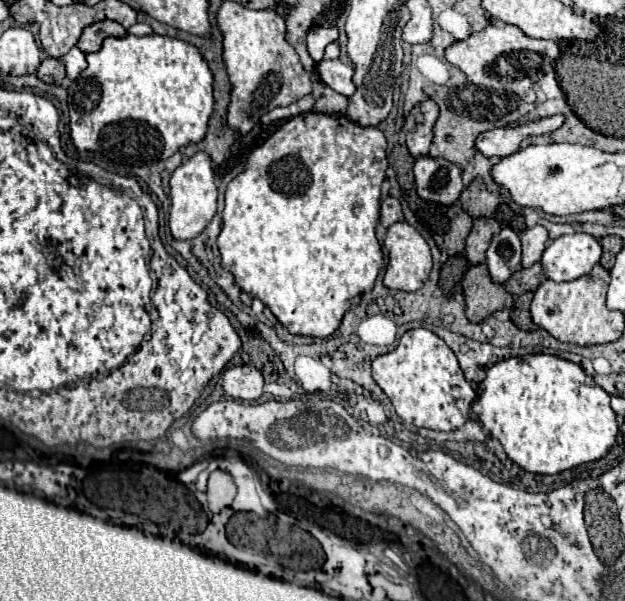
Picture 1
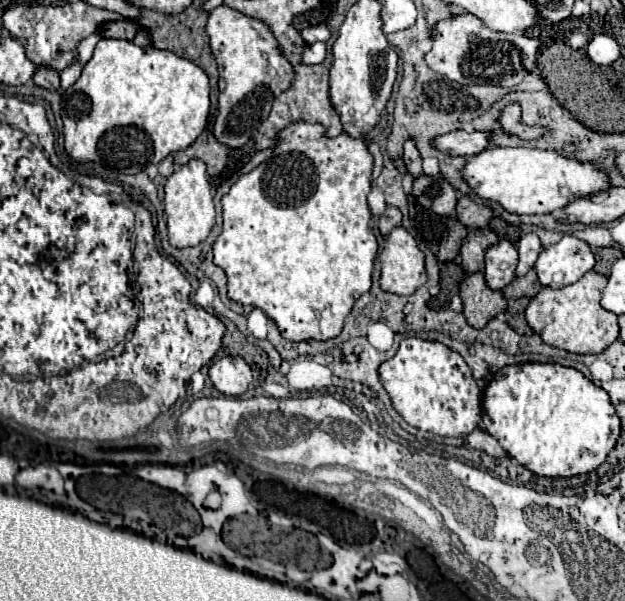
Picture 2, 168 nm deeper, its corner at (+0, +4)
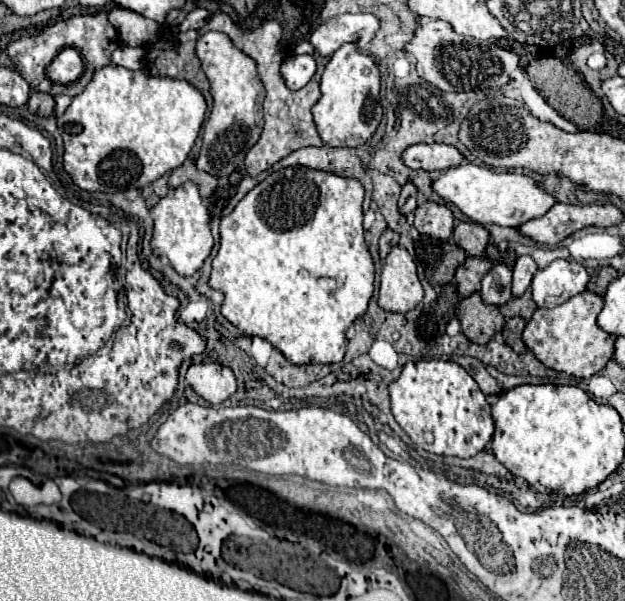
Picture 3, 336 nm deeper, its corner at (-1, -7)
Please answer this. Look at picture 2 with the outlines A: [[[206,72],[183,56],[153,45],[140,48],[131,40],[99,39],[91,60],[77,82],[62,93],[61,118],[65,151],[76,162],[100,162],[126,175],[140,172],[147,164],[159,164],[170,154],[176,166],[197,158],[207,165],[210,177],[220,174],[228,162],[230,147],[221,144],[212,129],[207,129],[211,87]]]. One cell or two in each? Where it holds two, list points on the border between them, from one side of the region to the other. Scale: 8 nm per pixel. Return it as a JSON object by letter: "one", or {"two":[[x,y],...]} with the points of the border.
{"A":{"two":[[206,129],[193,143],[178,149],[172,155]]}}

